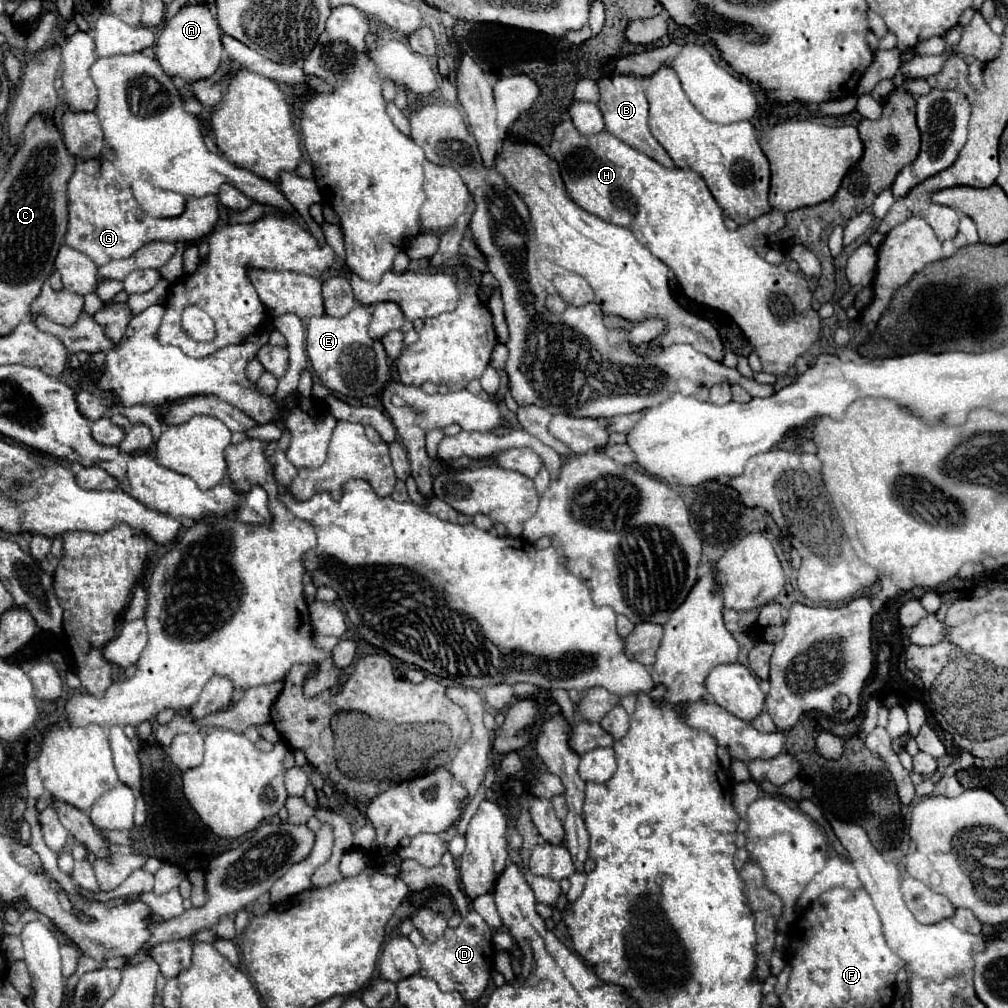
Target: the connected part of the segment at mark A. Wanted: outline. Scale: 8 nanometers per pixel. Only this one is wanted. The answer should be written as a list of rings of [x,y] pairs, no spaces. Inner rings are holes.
[[[213,1],[189,3],[181,7],[175,13],[175,17],[169,19],[167,25],[161,29],[155,45],[155,57],[169,77],[179,75],[187,83],[197,79],[207,79],[221,65],[221,57],[223,57],[221,37],[223,37],[223,31],[217,25],[217,19],[213,15]]]

